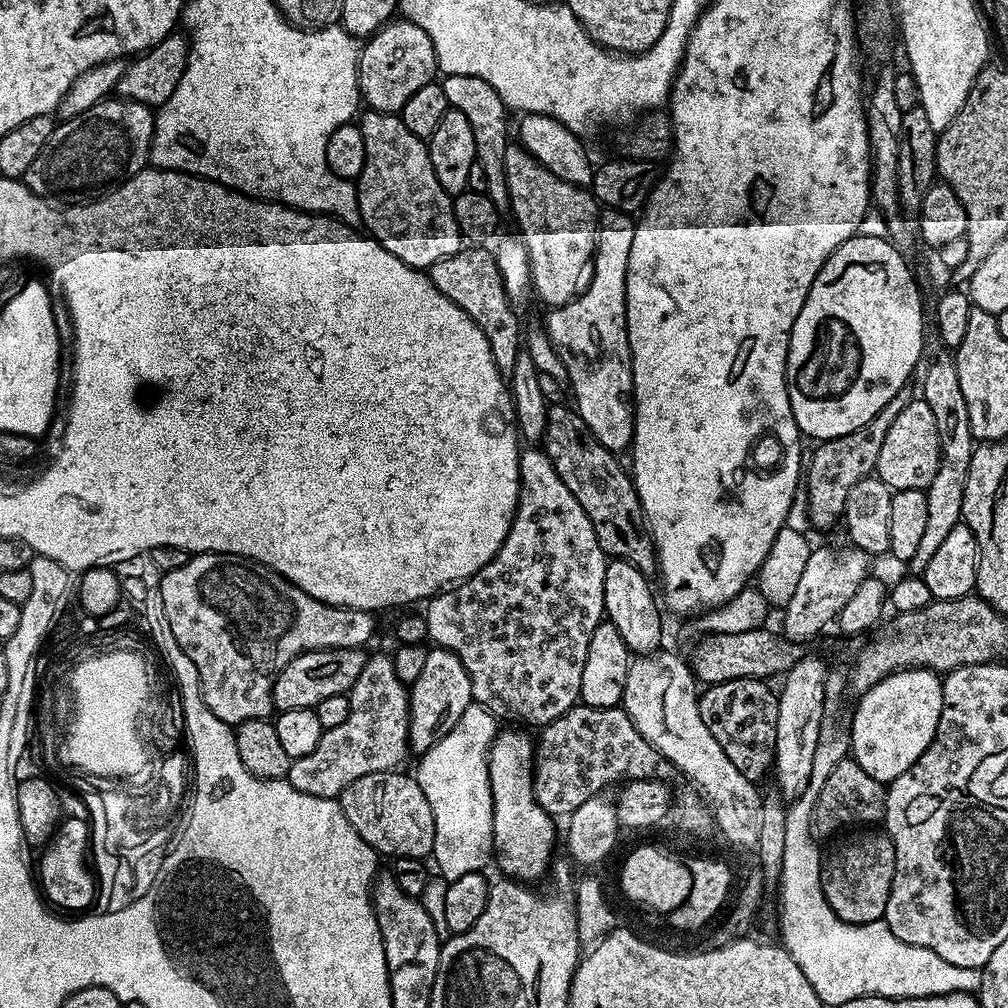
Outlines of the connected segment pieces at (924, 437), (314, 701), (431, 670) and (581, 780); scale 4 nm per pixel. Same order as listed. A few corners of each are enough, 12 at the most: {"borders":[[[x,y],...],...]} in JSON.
{"borders":[[[913,398],[882,441],[875,475],[898,492],[938,474],[938,425]],[[323,648],[276,676],[272,707],[315,708],[351,692],[369,653]],[[428,648],[408,694],[408,747],[423,754],[474,703],[466,666]],[[577,703],[539,729],[532,785],[568,818],[615,780],[674,769],[623,707]]]}

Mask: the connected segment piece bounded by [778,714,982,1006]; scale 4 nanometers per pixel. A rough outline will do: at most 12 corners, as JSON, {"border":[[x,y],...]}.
{"border":[[825,715],[786,807],[780,936],[826,1006],[975,993],[981,969],[848,924],[812,815],[850,736]]}

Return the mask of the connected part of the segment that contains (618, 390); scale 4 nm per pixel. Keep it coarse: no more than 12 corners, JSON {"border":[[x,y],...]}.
{"border":[[609,211],[592,281],[546,331],[578,411],[612,453],[632,435],[626,266]]}

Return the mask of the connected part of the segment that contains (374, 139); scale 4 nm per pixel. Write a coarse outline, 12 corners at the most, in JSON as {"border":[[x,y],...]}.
{"border":[[365,111],[360,219],[426,270],[462,247],[453,197],[399,115]]}

